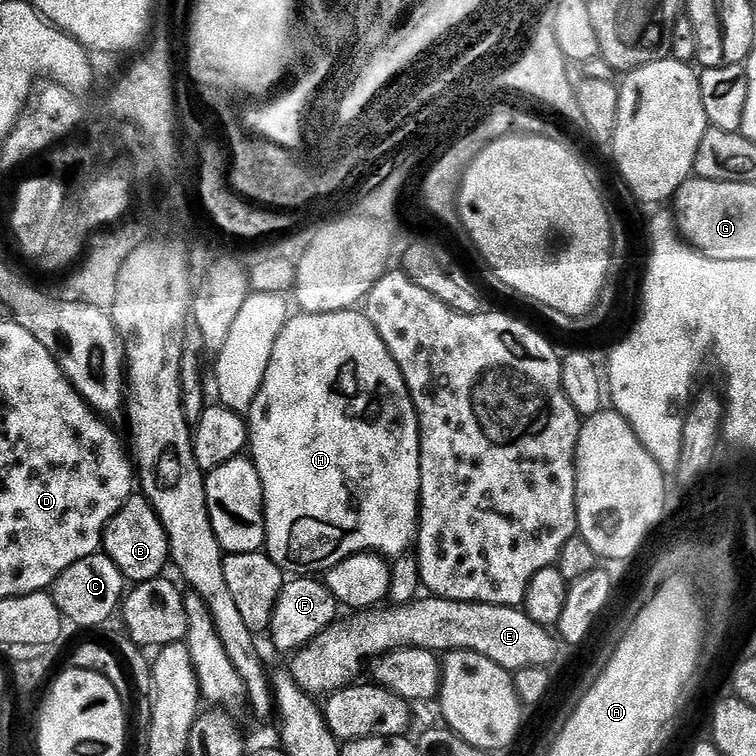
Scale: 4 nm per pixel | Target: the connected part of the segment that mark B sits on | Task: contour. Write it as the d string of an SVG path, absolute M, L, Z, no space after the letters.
M142 494L128 497L105 529L102 548L105 555L119 566L124 578L132 584L159 579L165 573L163 570L169 565L171 557L165 528L148 498Z

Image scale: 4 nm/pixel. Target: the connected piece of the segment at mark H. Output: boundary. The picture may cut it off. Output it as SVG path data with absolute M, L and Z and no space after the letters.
M349 310L347 312L305 312L301 311L300 316L293 315L281 330L274 344L273 356L270 358L269 368L265 374L265 380L258 390L257 397L254 398L252 407L246 413L249 434L249 451L251 459L256 465L258 474L262 478L262 490L264 491L264 525L266 526L267 538L265 540L266 554L271 558L280 570L292 576L318 576L326 570L333 571L339 567L339 564L350 556L356 556L358 553L375 551L388 558L397 558L405 555L419 533L419 514L420 514L420 492L421 492L421 436L420 436L420 419L416 417L416 407L412 401L410 390L390 354L390 350L382 342L378 330L369 322L367 315L360 310Z

